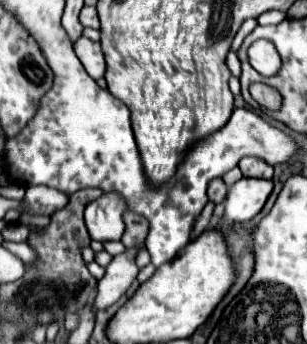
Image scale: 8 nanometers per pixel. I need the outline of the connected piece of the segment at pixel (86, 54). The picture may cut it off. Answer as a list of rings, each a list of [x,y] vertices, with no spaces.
[[[81,36],[75,44],[75,54],[77,58],[81,60],[83,68],[87,70],[87,74],[93,78],[93,80],[99,80],[103,78],[103,72],[105,72],[105,58],[103,58],[103,50],[99,46],[99,42],[91,42],[89,38]]]

